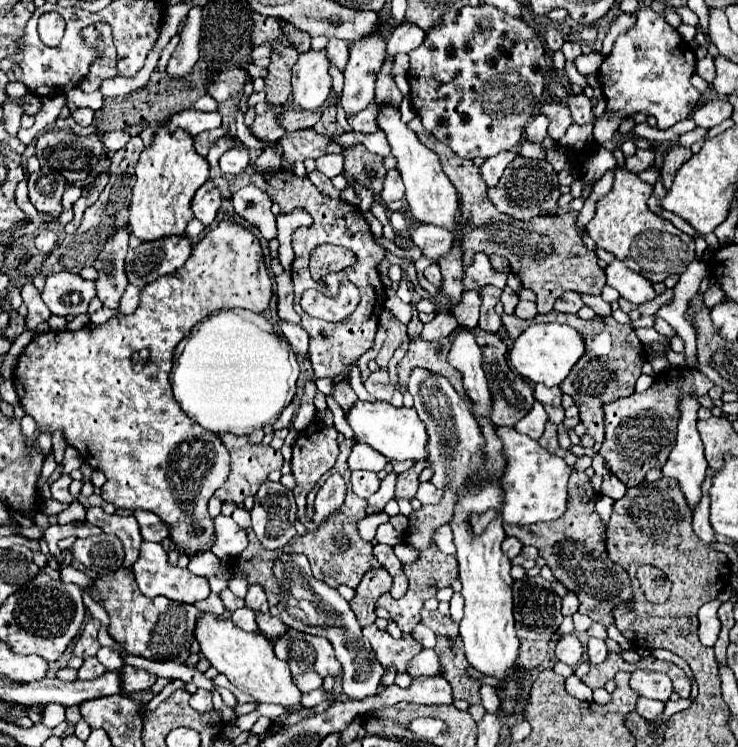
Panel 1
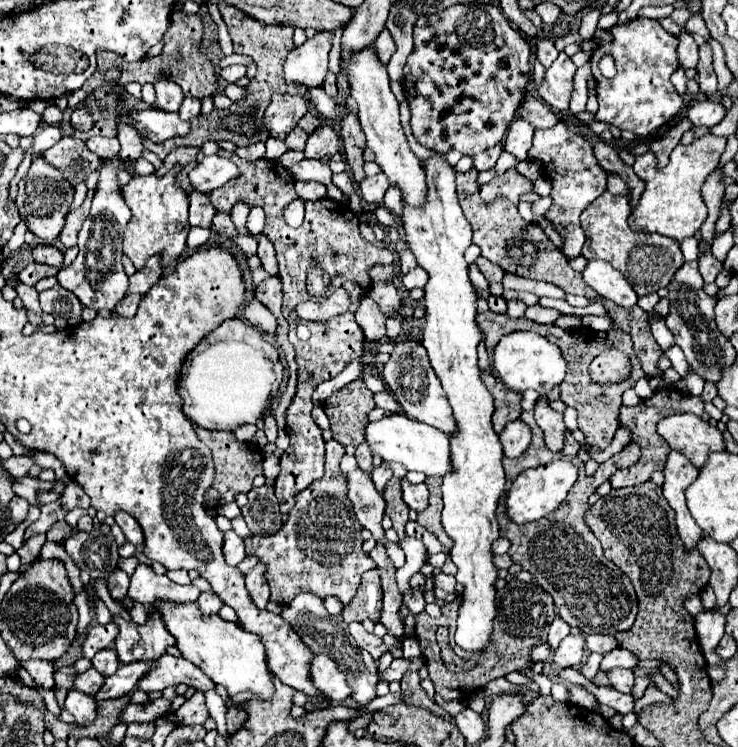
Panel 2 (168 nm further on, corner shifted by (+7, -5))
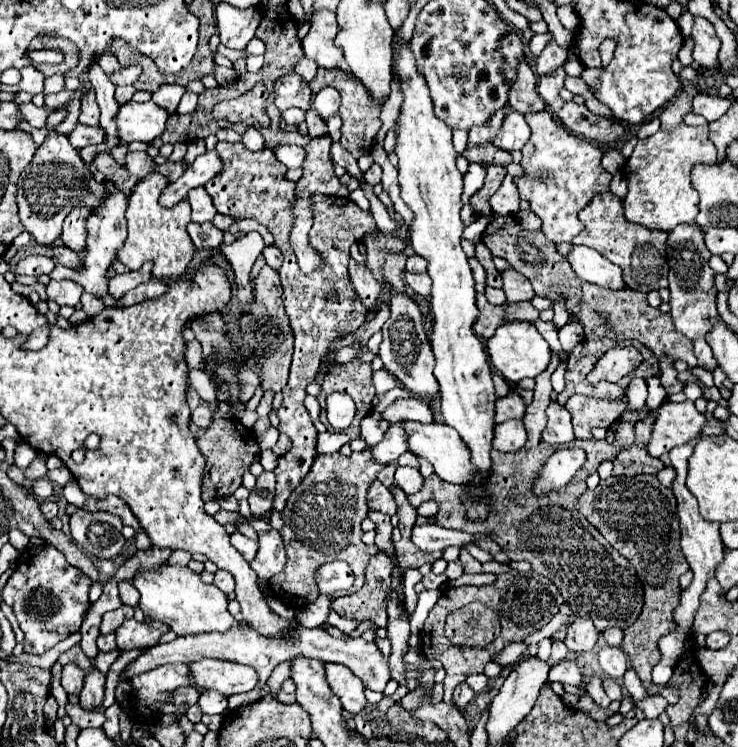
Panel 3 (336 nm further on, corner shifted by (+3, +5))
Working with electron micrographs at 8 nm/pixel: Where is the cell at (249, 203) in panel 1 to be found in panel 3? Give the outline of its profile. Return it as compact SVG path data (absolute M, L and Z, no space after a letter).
M266 246L264 248L264 258L266 258L266 264L274 270L278 270L282 266L282 252L276 248L276 246Z

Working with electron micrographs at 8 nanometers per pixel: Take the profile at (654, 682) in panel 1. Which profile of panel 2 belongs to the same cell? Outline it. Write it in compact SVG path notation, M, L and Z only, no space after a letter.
M612 668L606 672L610 684L620 690L620 692L626 692L630 694L632 692L632 686L634 686L634 672L632 670L626 670L626 668Z

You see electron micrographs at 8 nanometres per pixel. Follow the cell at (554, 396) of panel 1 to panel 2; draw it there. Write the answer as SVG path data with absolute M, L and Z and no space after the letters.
M542 396L538 400L536 408L534 408L534 416L536 416L536 424L544 432L544 442L548 446L548 450L562 452L562 448L564 448L564 434L566 434L566 426L564 426L562 414L554 412L548 406L546 396Z

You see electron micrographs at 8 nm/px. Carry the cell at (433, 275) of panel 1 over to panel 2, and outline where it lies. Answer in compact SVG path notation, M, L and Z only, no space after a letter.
M416 266L414 270L410 270L408 274L402 276L402 284L404 284L406 290L412 290L412 288L424 288L426 280L428 280L428 274L426 274L420 266Z

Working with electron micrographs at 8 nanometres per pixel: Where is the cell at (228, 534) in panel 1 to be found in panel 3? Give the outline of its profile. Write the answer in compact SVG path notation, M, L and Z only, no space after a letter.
M238 530L230 536L230 540L232 540L232 546L234 546L234 548L236 548L248 562L252 562L252 558L256 556L256 550L258 550L258 542L246 538L246 536L240 534Z

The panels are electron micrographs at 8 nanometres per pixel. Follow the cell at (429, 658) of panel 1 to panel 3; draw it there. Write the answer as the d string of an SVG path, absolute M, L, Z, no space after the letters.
M244 626L240 630L228 630L228 634L198 634L198 636L180 636L170 644L156 644L148 650L144 650L134 662L126 666L122 672L124 680L132 680L138 674L144 674L156 666L170 664L170 662L194 662L196 658L224 658L232 660L238 664L254 664L254 670L258 672L258 686L262 688L272 672L272 668L278 662L292 660L294 656L304 654L308 658L318 658L322 662L340 662L352 672L362 678L362 682L374 690L382 692L390 680L390 662L388 658L378 650L376 642L366 642L364 638L354 638L354 640L338 640L328 636L322 628L298 628L294 634L280 634L276 638L264 638L262 634L256 634L256 630Z

